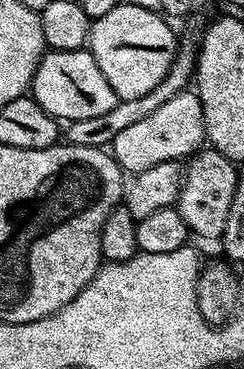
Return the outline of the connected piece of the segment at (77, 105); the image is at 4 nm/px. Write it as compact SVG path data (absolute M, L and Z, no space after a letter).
M84 48L61 52L45 51L40 65L36 67L30 95L38 102L38 106L42 106L42 110L61 122L99 118L101 114L114 110L117 102L110 82L106 82L106 74L98 70L98 62L94 62L92 53Z

